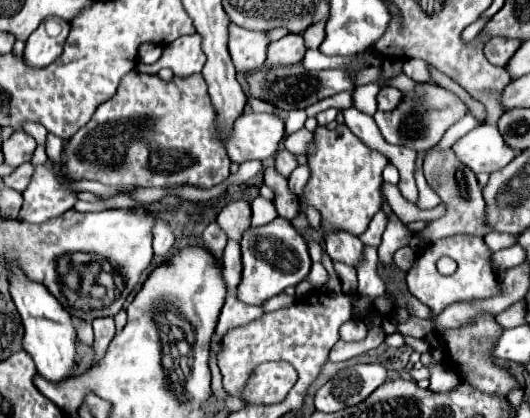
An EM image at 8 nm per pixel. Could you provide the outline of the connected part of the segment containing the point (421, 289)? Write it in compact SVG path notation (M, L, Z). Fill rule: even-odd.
M452 235L446 239L434 241L434 245L430 245L426 253L416 257L412 269L406 273L408 289L416 299L420 299L424 305L428 305L434 311L434 317L450 303L492 297L498 293L498 281L496 281L494 271L488 265L490 255L492 251L484 245L484 239L476 235ZM442 255L448 255L458 263L456 273L450 277L440 275L436 269L436 259L440 259Z

